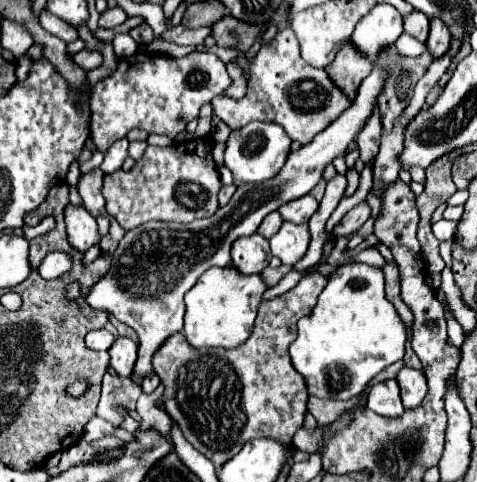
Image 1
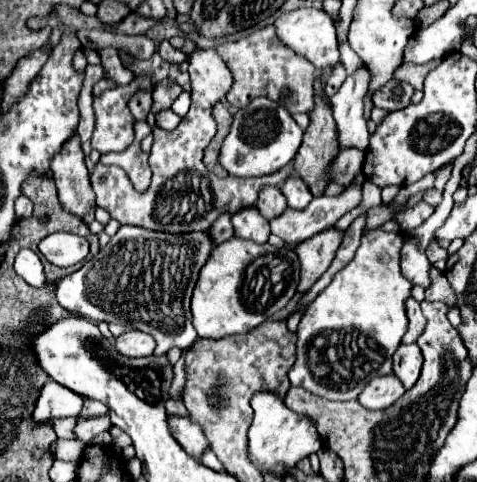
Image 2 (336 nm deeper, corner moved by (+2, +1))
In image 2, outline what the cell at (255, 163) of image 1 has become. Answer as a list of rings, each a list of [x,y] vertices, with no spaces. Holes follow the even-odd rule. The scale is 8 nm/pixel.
[[[255,98],[233,116],[233,126],[221,148],[221,166],[233,176],[265,176],[289,164],[303,140],[303,130],[281,104],[269,98]]]

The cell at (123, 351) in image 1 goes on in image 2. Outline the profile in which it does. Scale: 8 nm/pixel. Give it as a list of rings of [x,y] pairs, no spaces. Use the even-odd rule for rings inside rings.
[[[141,330],[123,332],[115,342],[117,342],[117,352],[131,356],[131,358],[151,356],[153,350],[155,350],[155,340]]]

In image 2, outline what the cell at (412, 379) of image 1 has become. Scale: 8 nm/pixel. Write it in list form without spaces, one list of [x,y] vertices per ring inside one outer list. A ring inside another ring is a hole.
[[[401,344],[393,356],[393,372],[403,382],[403,386],[409,390],[421,372],[423,356],[417,344]]]

